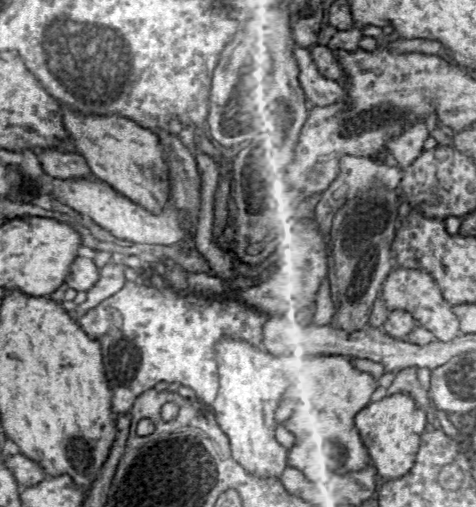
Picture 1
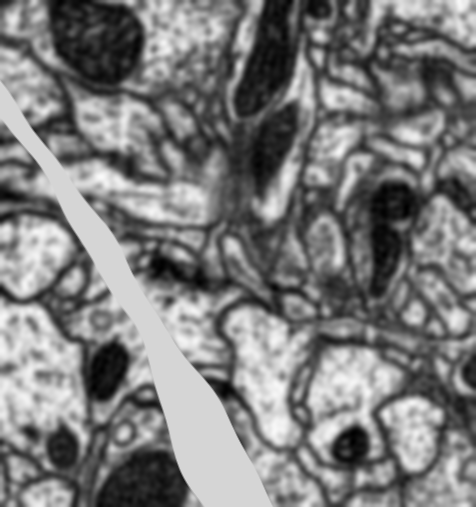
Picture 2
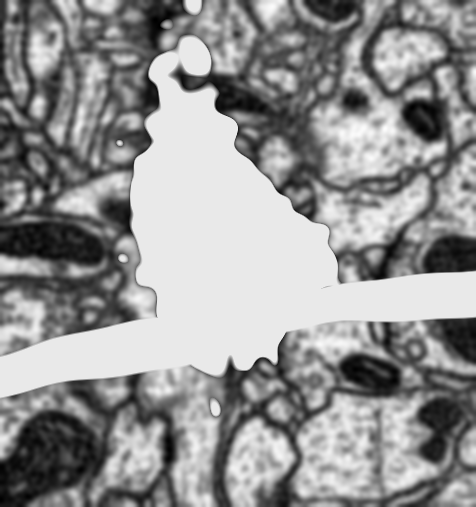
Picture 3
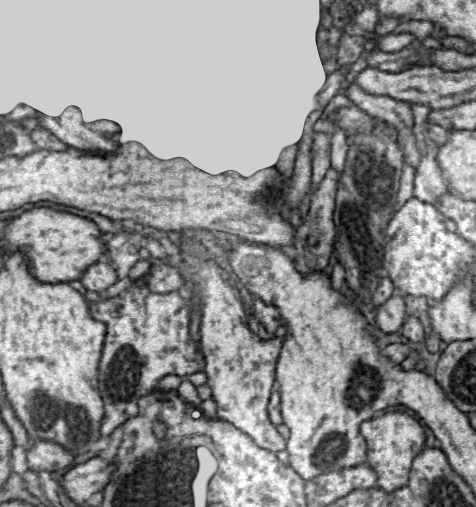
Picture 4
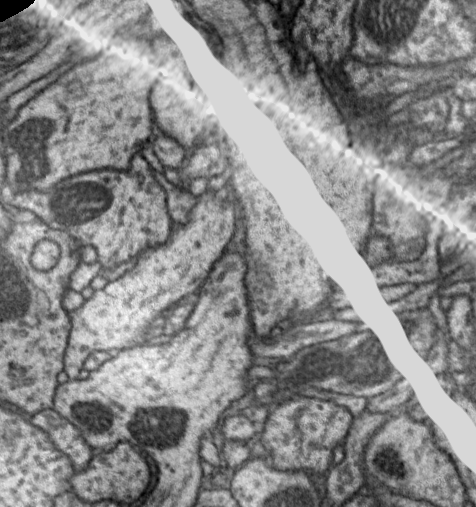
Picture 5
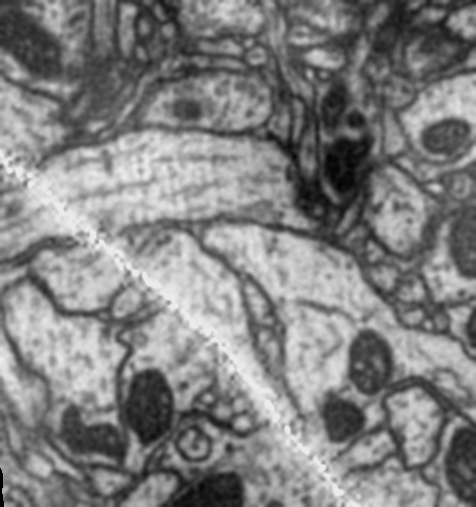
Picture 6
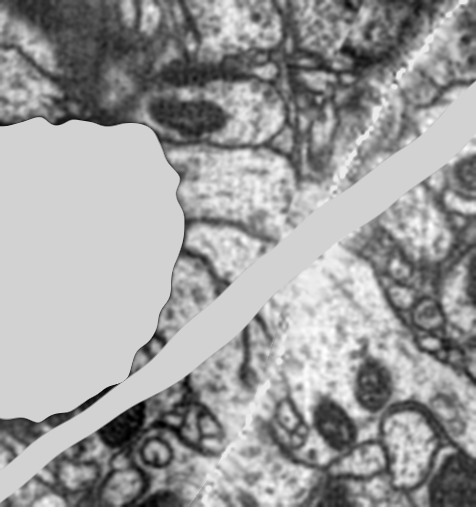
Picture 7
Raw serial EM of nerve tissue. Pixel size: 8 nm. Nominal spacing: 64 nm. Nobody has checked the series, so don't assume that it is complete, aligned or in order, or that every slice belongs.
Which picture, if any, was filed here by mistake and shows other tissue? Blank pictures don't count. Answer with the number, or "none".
none

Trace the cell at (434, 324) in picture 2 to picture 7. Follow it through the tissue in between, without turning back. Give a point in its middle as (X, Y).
(427, 315)

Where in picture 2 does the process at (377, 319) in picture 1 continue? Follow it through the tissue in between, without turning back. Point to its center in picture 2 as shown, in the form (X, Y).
(403, 291)

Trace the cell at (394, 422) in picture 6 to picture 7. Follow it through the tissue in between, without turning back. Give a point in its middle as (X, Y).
(407, 436)

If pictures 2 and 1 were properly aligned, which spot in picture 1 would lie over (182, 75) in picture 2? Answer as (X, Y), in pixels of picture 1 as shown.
(166, 96)

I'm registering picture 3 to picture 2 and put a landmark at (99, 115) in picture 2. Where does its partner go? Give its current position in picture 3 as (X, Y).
(135, 456)

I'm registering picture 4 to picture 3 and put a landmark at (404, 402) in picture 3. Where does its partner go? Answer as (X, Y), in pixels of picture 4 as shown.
(92, 398)

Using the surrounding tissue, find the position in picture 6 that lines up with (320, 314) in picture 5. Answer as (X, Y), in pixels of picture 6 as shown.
(290, 169)

